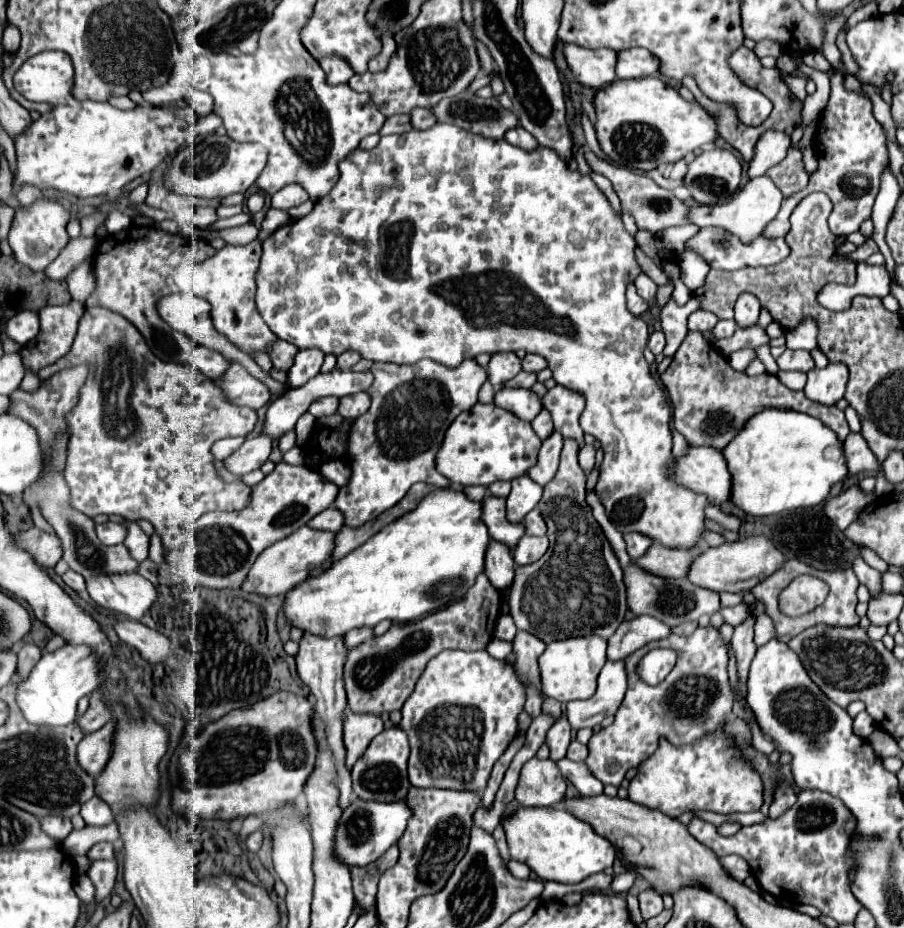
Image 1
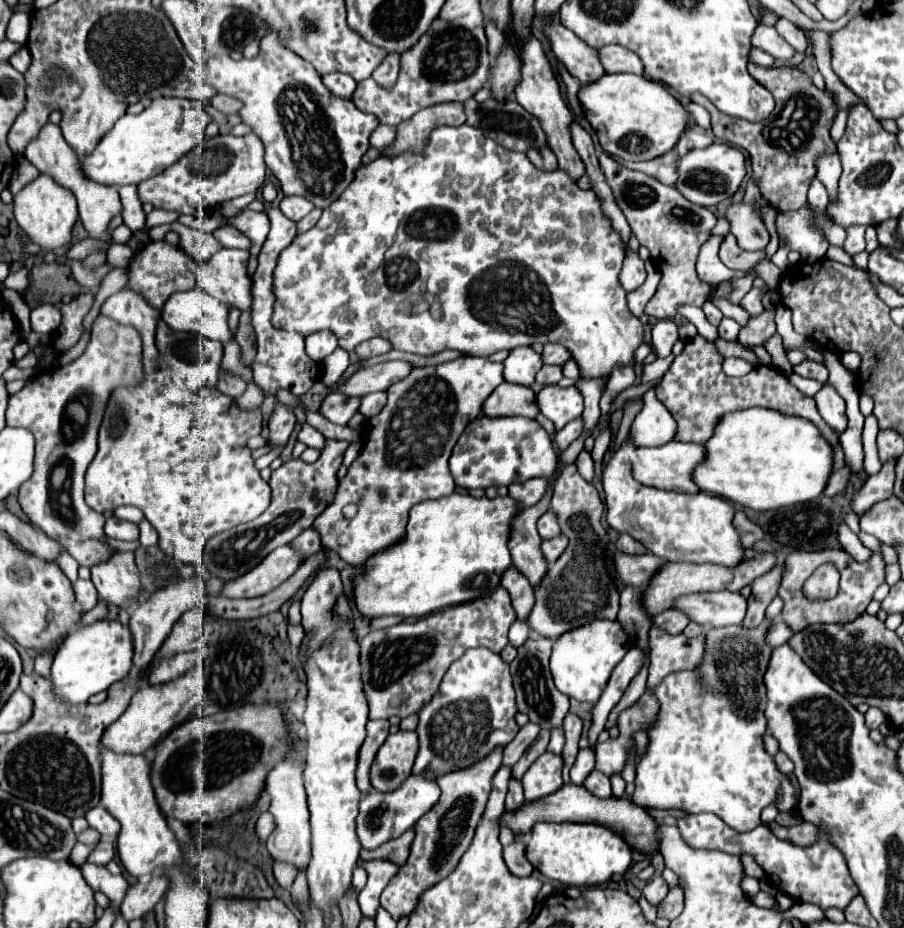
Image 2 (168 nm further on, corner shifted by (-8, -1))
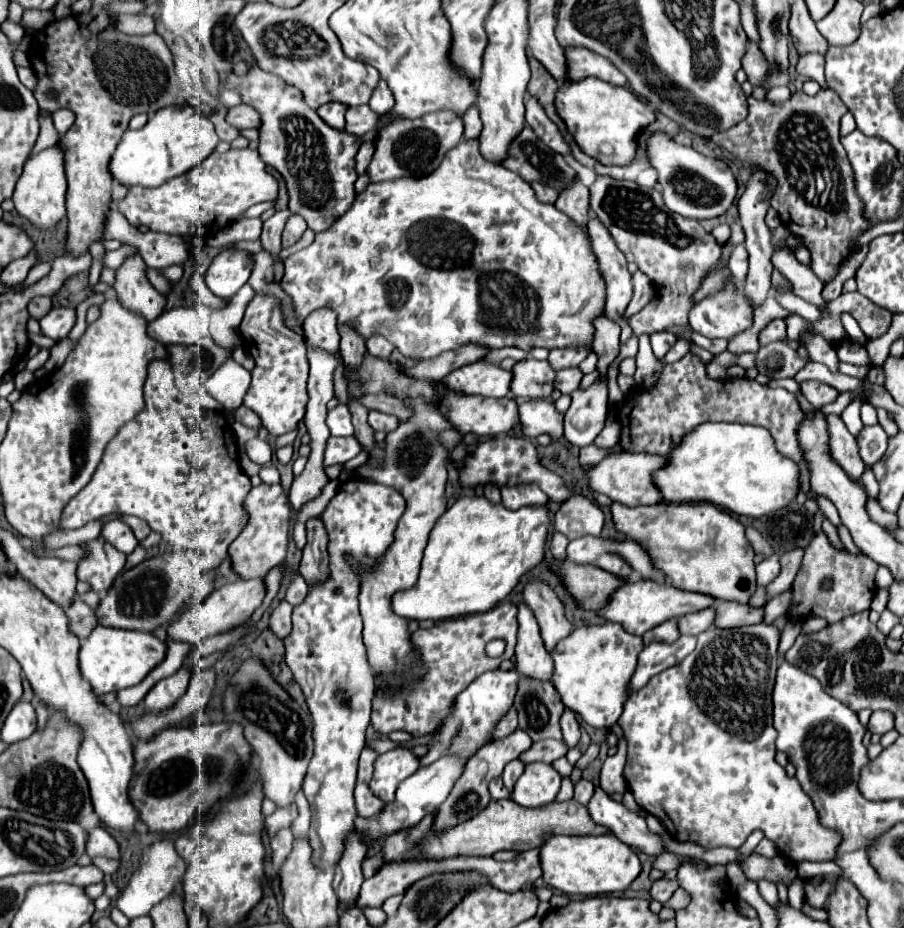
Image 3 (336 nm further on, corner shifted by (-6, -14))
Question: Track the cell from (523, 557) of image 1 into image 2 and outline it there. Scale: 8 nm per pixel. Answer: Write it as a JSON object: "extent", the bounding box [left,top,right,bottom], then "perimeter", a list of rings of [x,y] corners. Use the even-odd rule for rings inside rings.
{"extent":[541,535,567,563],"perimeter":[[[559,535],[559,537],[555,537],[555,539],[549,539],[549,541],[543,541],[543,543],[541,543],[543,555],[545,555],[545,559],[547,559],[549,563],[555,563],[555,561],[561,557],[561,553],[565,551],[565,547],[567,547],[565,535]]]}

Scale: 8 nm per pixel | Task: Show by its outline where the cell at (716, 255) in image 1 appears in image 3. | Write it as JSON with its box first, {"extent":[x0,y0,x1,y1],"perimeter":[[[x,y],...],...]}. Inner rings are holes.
{"extent":[727,244,747,282],"perimeter":[[[743,244],[735,246],[735,250],[731,252],[731,258],[729,258],[729,264],[727,264],[727,266],[729,266],[731,274],[733,274],[739,282],[745,280],[745,276],[747,276],[747,250],[745,250]]]}

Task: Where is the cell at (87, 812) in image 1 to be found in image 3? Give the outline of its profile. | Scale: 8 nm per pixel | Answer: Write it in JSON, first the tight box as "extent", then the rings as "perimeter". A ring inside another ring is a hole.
{"extent":[87,826,119,858],"perimeter":[[[93,826],[87,830],[87,854],[89,856],[119,858],[119,844],[105,828]]]}

